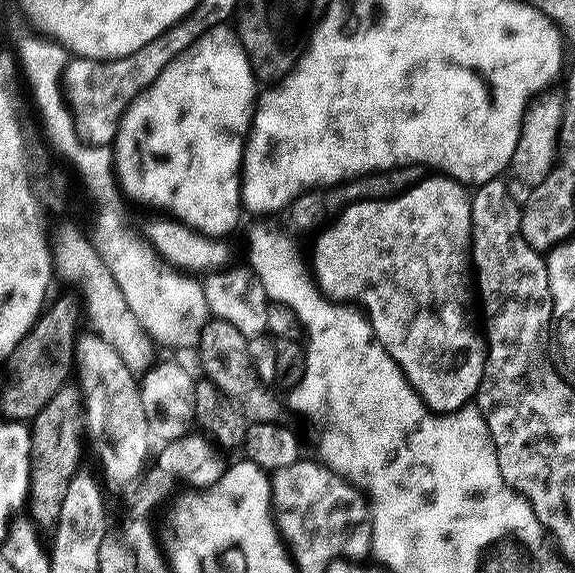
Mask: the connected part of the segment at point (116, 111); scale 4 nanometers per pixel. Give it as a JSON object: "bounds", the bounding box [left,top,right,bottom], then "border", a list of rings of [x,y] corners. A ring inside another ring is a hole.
{"bounds":[61,53,154,149],"border":[[[138,53],[135,57],[126,55],[120,59],[72,58],[63,71],[61,88],[62,98],[73,101],[71,116],[79,136],[96,149],[114,144],[125,108],[154,79],[152,75],[143,73],[143,59],[139,59]]]}

